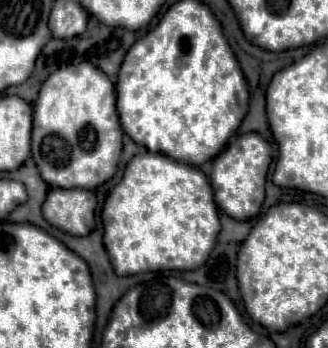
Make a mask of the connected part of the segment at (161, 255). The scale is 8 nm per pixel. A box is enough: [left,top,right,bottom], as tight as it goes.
[103,154,221,276]

